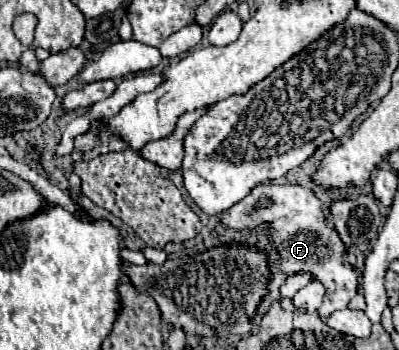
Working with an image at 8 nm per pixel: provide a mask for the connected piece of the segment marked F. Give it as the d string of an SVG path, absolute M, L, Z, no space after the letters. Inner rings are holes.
M271 182L259 184L249 192L249 196L245 196L241 202L237 202L227 212L219 214L219 222L223 224L223 228L233 228L233 230L243 230L243 228L253 230L257 226L267 226L267 238L271 240L273 248L279 252L281 272L285 276L313 274L315 280L319 280L325 286L323 308L319 308L319 314L323 318L335 310L347 308L349 300L355 296L357 274L351 266L343 264L343 256L347 252L347 246L341 242L337 230L327 226L327 212L311 188L305 188L299 184L289 184L289 182L285 182L285 184L271 184ZM263 194L271 196L273 202L277 202L279 206L251 212L253 204Z

